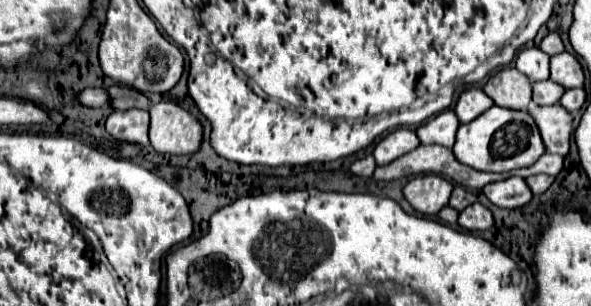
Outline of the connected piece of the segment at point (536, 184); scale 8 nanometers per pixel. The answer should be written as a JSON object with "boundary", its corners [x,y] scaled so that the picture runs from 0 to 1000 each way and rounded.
{"boundary":[[[909,569],[909,575],[898,575],[892,588],[892,601],[895,601],[895,614],[898,614],[902,634],[919,634],[936,595],[939,595],[939,582],[926,575],[926,569]]]}

